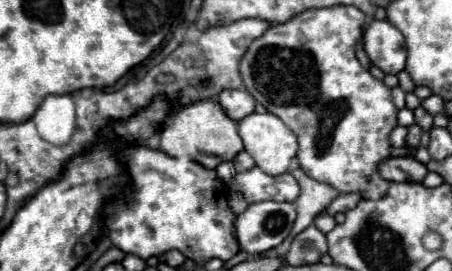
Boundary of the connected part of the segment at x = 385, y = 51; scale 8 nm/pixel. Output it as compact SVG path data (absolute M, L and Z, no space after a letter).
M372 21L364 31L364 49L370 61L384 73L400 73L404 69L404 37L388 21Z

